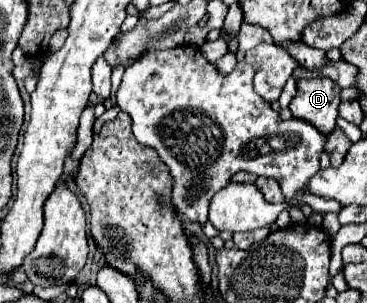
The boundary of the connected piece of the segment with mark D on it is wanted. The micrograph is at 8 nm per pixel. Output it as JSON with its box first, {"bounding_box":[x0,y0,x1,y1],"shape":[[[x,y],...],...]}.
{"bounding_box":[289,77,341,135],"shape":[[[327,77],[299,79],[297,93],[289,105],[293,117],[313,123],[321,133],[329,135],[339,117],[341,87]]]}

